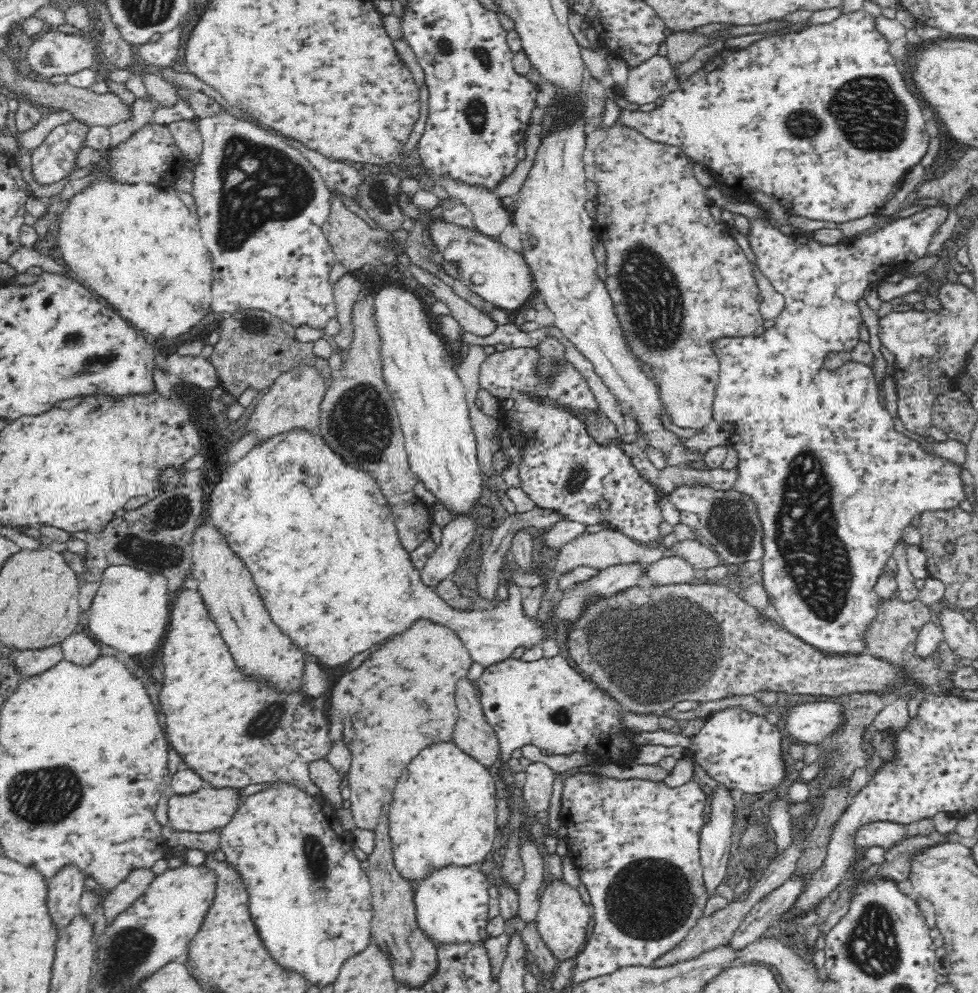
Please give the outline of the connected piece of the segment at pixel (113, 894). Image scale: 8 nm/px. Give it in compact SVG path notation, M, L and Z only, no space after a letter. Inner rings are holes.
M150 867L135 868L116 888L113 888L103 902L105 926L114 922L120 912L126 912L136 899L144 896L154 878L156 874Z

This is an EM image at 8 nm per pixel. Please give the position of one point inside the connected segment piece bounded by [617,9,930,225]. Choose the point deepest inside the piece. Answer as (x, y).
(820, 120)

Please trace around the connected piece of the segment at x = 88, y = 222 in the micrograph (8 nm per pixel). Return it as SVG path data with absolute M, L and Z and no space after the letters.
M104 178L104 180L93 180L88 187L74 194L69 199L68 206L60 217L60 230L56 234L56 243L62 258L66 262L66 268L72 277L86 285L102 301L112 307L138 332L146 330L148 334L160 334L160 336L180 336L182 332L188 332L190 326L194 326L208 310L208 294L210 294L210 284L212 284L212 262L206 246L200 240L198 232L198 220L196 214L192 214L186 204L180 199L180 195L170 188L162 188L157 184L147 182L127 183L116 181L114 178Z

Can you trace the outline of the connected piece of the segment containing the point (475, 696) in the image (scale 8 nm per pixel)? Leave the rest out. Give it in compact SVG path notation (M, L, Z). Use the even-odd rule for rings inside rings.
M469 677L459 678L456 684L457 720L452 742L463 752L491 768L500 754L497 735L487 722L479 688Z

